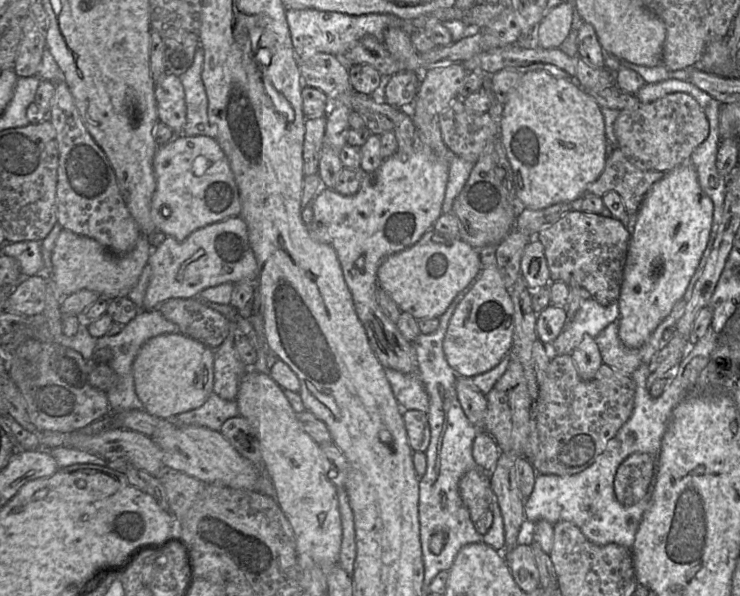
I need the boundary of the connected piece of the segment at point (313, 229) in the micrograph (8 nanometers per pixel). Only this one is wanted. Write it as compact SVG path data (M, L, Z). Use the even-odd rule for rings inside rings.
M427 147L414 150L408 157L400 157L397 152L384 159L373 172L367 173L360 188L354 195L343 196L334 189L322 187L313 199L313 220L309 226L311 237L320 243L331 245L339 259L345 282L351 292L355 311L365 328L370 346L384 368L401 373L417 373L416 350L382 312L377 300L377 272L382 262L389 256L414 245L431 228L442 214L449 178L449 165L439 160Z

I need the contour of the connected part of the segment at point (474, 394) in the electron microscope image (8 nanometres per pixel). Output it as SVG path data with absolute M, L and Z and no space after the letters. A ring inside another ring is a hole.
M457 377L456 393L467 419L479 431L485 431L487 401L485 395L472 382L472 377Z

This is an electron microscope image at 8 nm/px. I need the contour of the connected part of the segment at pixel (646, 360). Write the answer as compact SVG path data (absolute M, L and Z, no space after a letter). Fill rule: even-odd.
M684 300L678 301L670 314L657 326L640 348L626 347L619 337L618 320L612 322L595 338L603 364L627 377L631 377L641 364L649 364L663 345L664 331L675 327L684 314L686 304Z

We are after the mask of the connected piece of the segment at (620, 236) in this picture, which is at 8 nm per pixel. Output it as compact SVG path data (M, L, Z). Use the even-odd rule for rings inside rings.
M579 211L562 216L536 236L544 247L550 282L580 286L602 306L618 301L630 234L621 221Z

